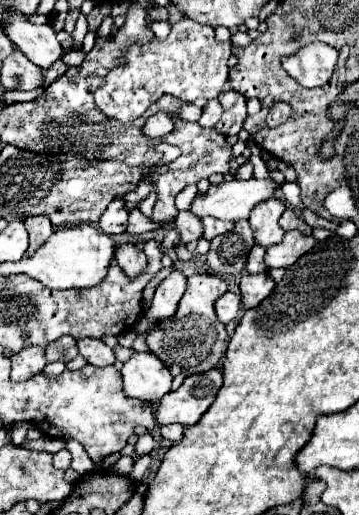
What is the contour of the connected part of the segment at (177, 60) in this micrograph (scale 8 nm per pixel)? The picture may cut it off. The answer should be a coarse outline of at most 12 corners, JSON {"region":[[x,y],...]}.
{"region":[[181,19],[131,45],[95,91],[131,123],[169,93],[215,99],[233,43]]}

